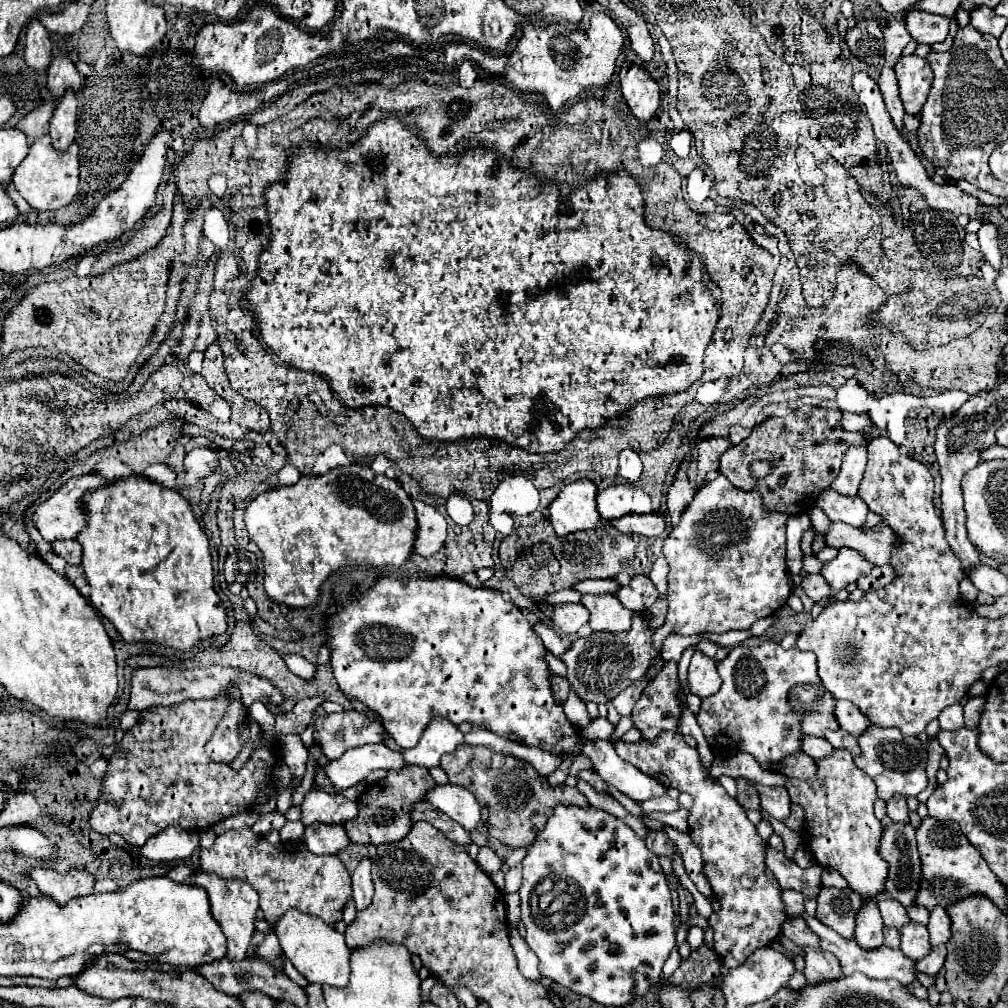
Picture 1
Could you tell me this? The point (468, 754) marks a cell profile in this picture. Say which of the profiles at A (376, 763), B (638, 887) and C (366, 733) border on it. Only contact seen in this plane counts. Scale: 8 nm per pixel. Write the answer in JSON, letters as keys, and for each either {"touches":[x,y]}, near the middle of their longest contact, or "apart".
{"A":"apart","B":{"touches":[550,816]},"C":"apart"}

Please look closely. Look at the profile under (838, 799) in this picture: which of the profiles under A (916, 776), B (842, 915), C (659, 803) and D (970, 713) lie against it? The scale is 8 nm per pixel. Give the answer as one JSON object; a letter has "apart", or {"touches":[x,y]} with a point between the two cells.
{"A":{"touches":[867,775]},"B":{"touches":[857,893]},"C":"apart","D":"apart"}

